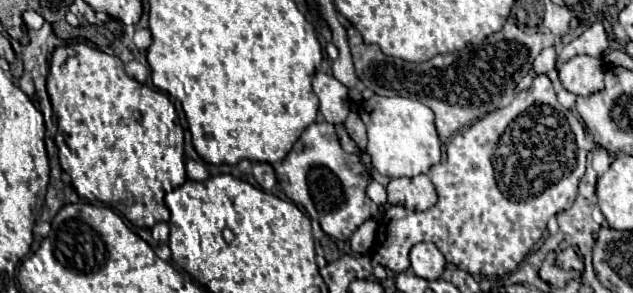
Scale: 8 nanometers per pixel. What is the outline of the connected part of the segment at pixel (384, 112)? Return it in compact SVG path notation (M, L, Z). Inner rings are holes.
M374 94L370 100L362 102L360 118L368 130L366 152L372 158L372 166L380 174L388 178L418 176L426 174L434 164L440 162L442 146L434 126L434 114L428 106L402 96L386 98Z

